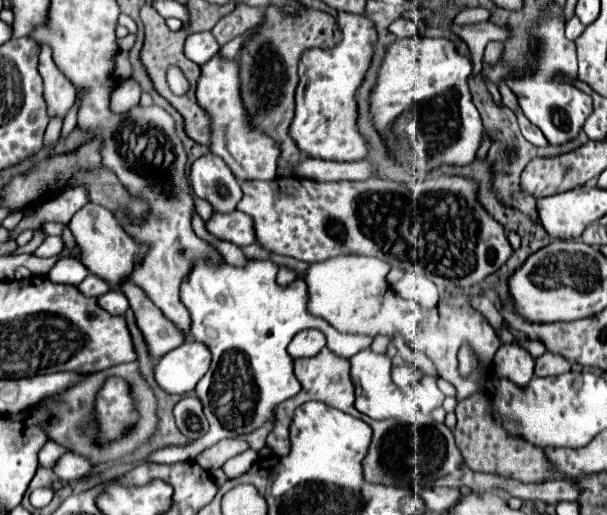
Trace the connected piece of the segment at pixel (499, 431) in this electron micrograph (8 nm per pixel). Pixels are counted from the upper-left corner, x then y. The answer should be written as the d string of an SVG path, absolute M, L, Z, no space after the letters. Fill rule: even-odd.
M479 392L469 396L467 400L459 402L455 408L457 414L457 426L453 430L455 442L467 462L467 466L475 472L493 472L497 476L515 478L521 482L545 482L545 480L557 480L563 478L559 472L551 468L551 464L545 458L545 452L525 440L509 438L503 428L489 416L489 404L487 398Z

